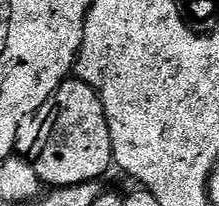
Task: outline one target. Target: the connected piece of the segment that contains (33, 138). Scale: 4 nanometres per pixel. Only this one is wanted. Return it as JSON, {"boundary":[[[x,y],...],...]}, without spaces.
{"boundary":[[[67,78],[25,125],[16,152],[25,156],[46,186],[67,188],[102,178],[112,168],[114,155],[104,106],[97,90],[83,80]]]}

